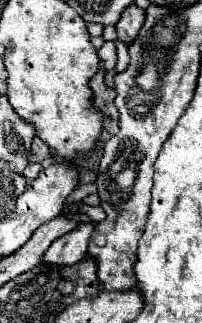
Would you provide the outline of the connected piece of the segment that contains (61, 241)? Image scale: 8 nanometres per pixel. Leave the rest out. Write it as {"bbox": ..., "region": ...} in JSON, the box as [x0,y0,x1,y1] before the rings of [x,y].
{"bbox":[41,222,93,266],"region":[[[83,222],[81,226],[77,226],[77,230],[73,230],[73,234],[67,234],[65,238],[57,238],[53,246],[49,246],[49,250],[43,254],[41,264],[49,264],[49,266],[77,264],[79,260],[85,258],[91,232],[93,226]]]}

